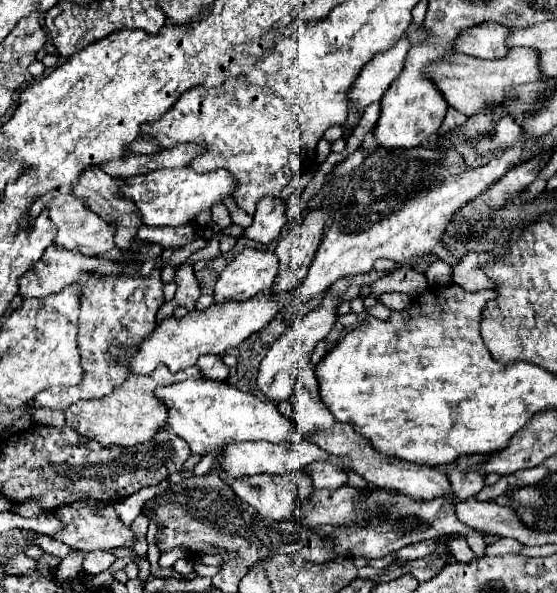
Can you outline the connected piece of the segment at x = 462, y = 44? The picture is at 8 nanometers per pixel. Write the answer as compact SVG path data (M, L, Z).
M479 23L477 27L463 29L453 41L455 53L465 53L481 59L501 59L509 51L505 39L509 37L509 27L501 23Z

